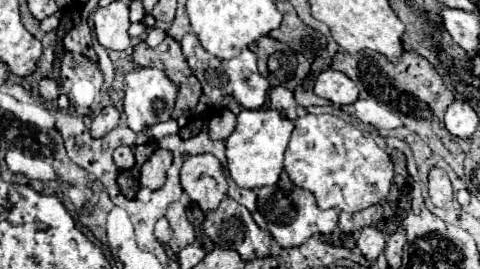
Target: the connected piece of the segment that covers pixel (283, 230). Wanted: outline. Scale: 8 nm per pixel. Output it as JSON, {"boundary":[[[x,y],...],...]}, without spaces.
{"boundary":[[[286,173],[280,175],[276,185],[258,189],[258,211],[266,219],[266,227],[272,233],[272,237],[276,239],[276,243],[284,249],[300,247],[306,239],[310,239],[316,233],[322,233],[322,235],[332,233],[338,225],[338,211],[336,209],[322,211],[316,205],[314,195],[308,193],[306,189],[300,189],[298,185],[294,185]]]}

